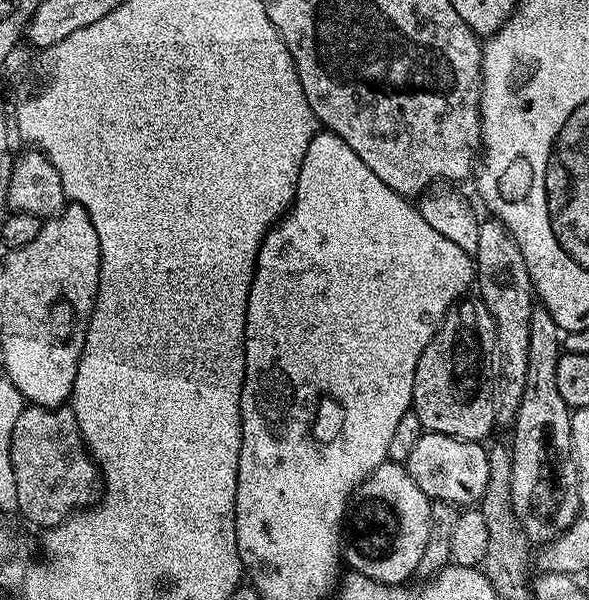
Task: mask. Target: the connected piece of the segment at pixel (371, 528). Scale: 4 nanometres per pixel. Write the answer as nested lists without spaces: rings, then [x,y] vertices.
[[[385,462],[359,483],[345,517],[345,527],[341,532],[341,560],[352,572],[365,574],[365,578],[373,578],[386,584],[401,584],[415,576],[417,562],[421,562],[421,554],[425,551],[425,541],[429,539],[429,510],[432,501],[413,482],[403,464]]]

